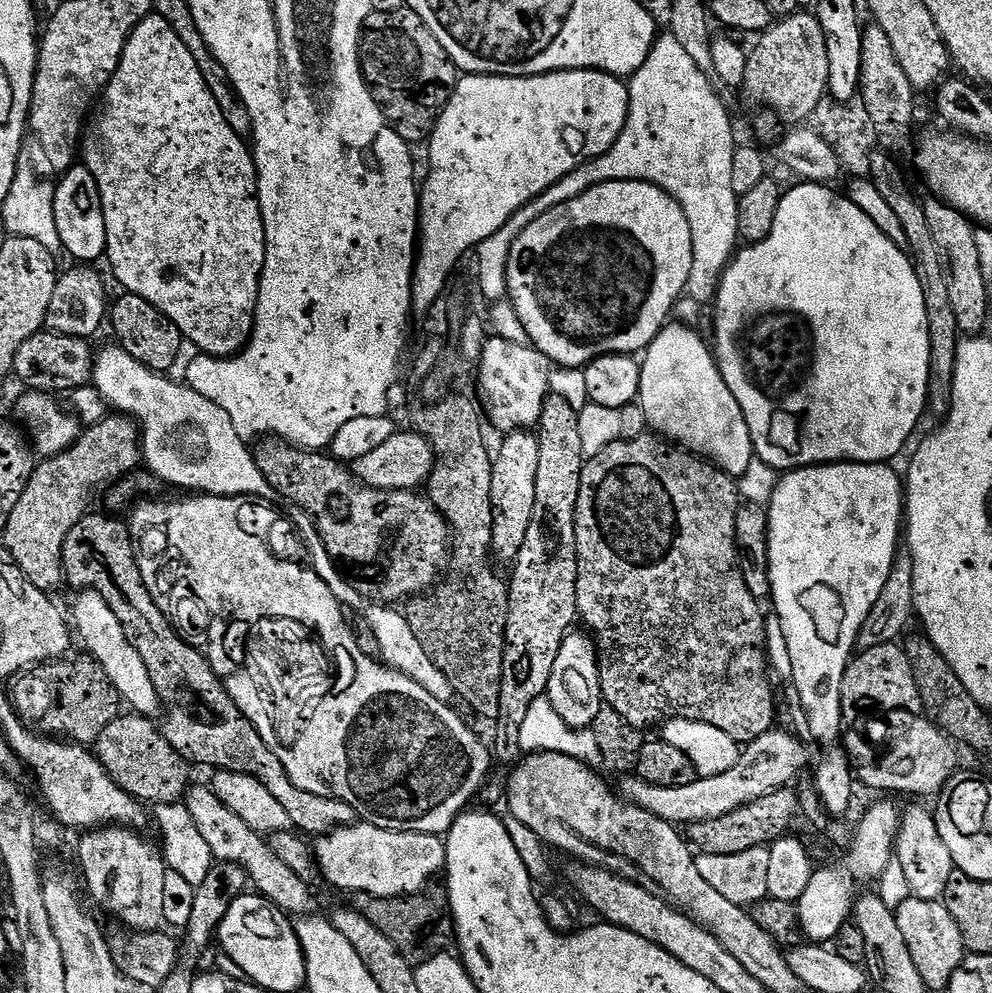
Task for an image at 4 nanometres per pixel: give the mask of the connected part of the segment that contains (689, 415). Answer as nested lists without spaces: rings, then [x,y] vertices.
[[[669,323],[654,338],[654,342],[643,353],[640,365],[640,395],[638,403],[645,412],[645,422],[655,435],[681,447],[686,452],[707,460],[722,469],[727,476],[739,478],[746,474],[754,458],[750,426],[738,406],[730,386],[722,378],[716,365],[713,349],[695,332],[684,324]]]

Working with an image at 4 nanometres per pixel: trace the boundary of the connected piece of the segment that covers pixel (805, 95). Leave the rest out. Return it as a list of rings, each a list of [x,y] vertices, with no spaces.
[[[801,10],[795,16],[783,17],[779,22],[773,23],[759,37],[756,49],[748,52],[746,62],[746,78],[743,91],[749,92],[756,104],[772,108],[784,120],[785,125],[800,126],[811,121],[815,108],[828,96],[828,79],[830,78],[830,58],[826,58],[826,36],[822,34],[822,26],[815,15],[806,14]]]

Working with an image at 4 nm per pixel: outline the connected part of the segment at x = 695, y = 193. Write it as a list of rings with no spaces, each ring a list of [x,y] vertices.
[[[670,30],[661,31],[652,43],[646,62],[630,78],[626,126],[622,134],[618,134],[614,146],[610,146],[608,152],[603,152],[593,160],[585,160],[582,166],[578,166],[570,174],[554,182],[554,186],[538,194],[538,198],[534,198],[525,206],[524,216],[538,218],[536,212],[546,214],[544,208],[550,210],[548,204],[558,206],[556,196],[560,196],[560,188],[576,188],[576,193],[582,194],[602,182],[619,180],[641,180],[658,186],[666,194],[670,194],[670,198],[677,200],[682,206],[682,214],[686,214],[686,222],[690,222],[694,266],[690,266],[687,299],[692,299],[696,304],[711,305],[716,299],[720,280],[738,251],[740,235],[736,205],[738,198],[734,194],[734,154],[738,141],[732,133],[732,120],[728,117],[728,108],[716,93],[717,85],[712,85],[708,80],[711,80],[709,73],[698,70],[694,58],[686,54],[686,49],[679,44],[678,38],[674,38]]]

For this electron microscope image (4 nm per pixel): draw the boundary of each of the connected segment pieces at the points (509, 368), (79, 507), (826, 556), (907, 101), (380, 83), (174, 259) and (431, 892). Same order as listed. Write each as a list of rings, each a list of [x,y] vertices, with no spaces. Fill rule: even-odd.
[[[493,335],[484,341],[478,367],[480,392],[484,395],[482,408],[487,423],[492,423],[500,434],[535,429],[542,418],[542,406],[550,395],[549,360],[528,344],[519,345],[518,342],[504,341],[502,337]]]
[[[108,414],[96,425],[85,427],[65,452],[41,459],[33,467],[30,482],[26,482],[22,498],[18,498],[18,506],[10,510],[10,518],[2,530],[2,544],[14,558],[18,570],[38,590],[52,594],[59,584],[65,583],[64,539],[81,518],[89,515],[91,508],[88,507],[96,491],[125,479],[141,464],[140,430],[136,421],[131,416]]]
[[[837,462],[835,464],[818,464],[810,468],[788,470],[777,479],[774,498],[767,504],[768,509],[768,573],[772,595],[774,614],[782,622],[782,634],[786,638],[786,650],[790,650],[790,666],[792,667],[791,687],[796,687],[796,696],[808,715],[808,732],[821,744],[828,748],[840,740],[840,731],[846,727],[842,714],[842,678],[848,669],[848,661],[853,659],[858,648],[858,637],[870,610],[874,610],[874,602],[878,602],[878,594],[882,594],[882,586],[886,586],[886,578],[890,578],[890,570],[898,555],[896,543],[902,540],[902,521],[906,516],[906,488],[902,476],[887,463],[853,464]]]
[[[869,23],[862,31],[862,66],[858,96],[865,102],[869,122],[874,126],[879,143],[885,149],[904,148],[912,140],[912,123],[916,120],[916,96],[906,70],[894,55],[894,46],[886,38],[886,30]]]
[[[414,9],[374,10],[368,15],[360,38],[360,68],[397,137],[412,146],[427,141],[456,89],[458,69]]]
[[[149,14],[145,20],[138,22],[138,26],[128,36],[118,70],[102,93],[102,104],[108,108],[97,107],[82,133],[82,164],[90,170],[90,174],[94,174],[98,182],[102,210],[106,218],[106,261],[112,267],[117,282],[124,287],[121,289],[125,293],[146,298],[150,306],[162,310],[162,314],[166,314],[166,318],[170,318],[170,322],[178,326],[181,337],[187,343],[189,340],[194,347],[200,348],[196,350],[203,355],[235,356],[244,349],[252,334],[260,279],[266,262],[266,230],[262,222],[260,199],[256,197],[256,161],[252,159],[245,137],[230,130],[230,122],[222,118],[222,110],[218,110],[218,102],[214,102],[214,94],[210,94],[206,78],[202,78],[202,70],[198,70],[198,62],[194,62],[182,38],[178,38],[178,34],[170,30],[170,22],[155,14]]]
[[[425,887],[419,894],[407,896],[371,896],[368,892],[361,892],[354,901],[356,911],[374,922],[374,926],[378,926],[378,930],[382,930],[382,934],[386,934],[394,946],[398,946],[398,950],[413,966],[447,953],[451,949],[448,947],[454,944],[454,921],[447,887],[432,887]]]

